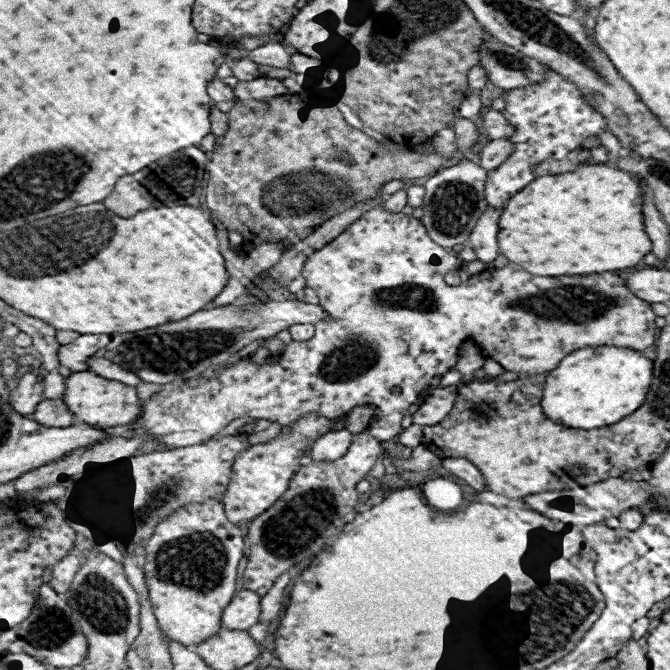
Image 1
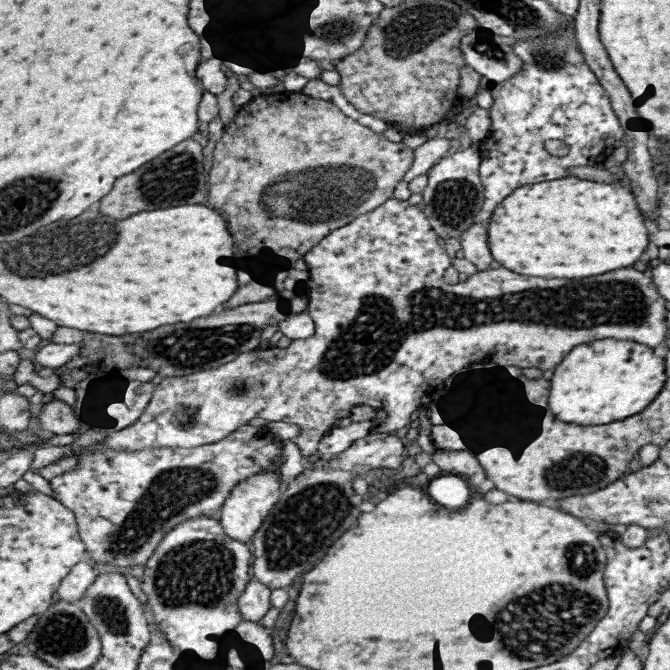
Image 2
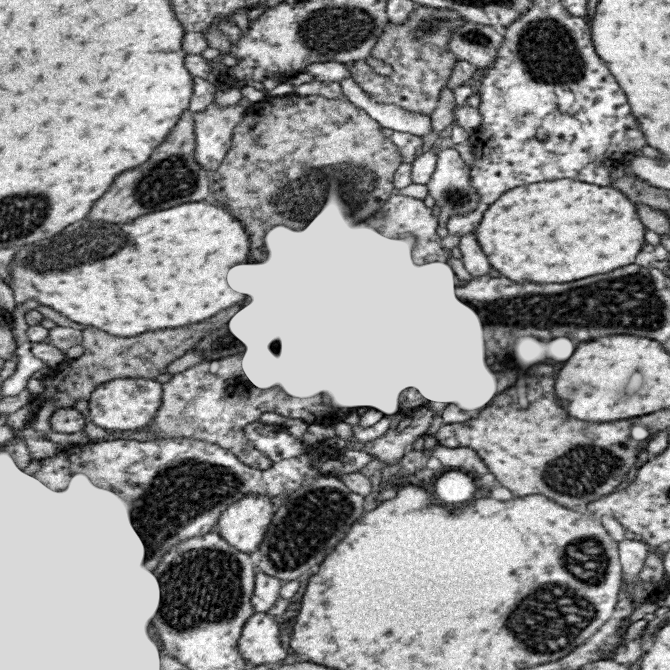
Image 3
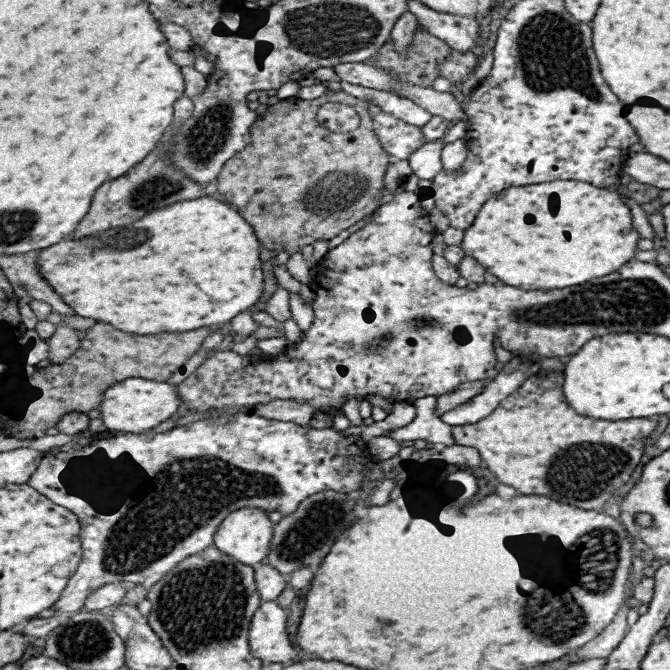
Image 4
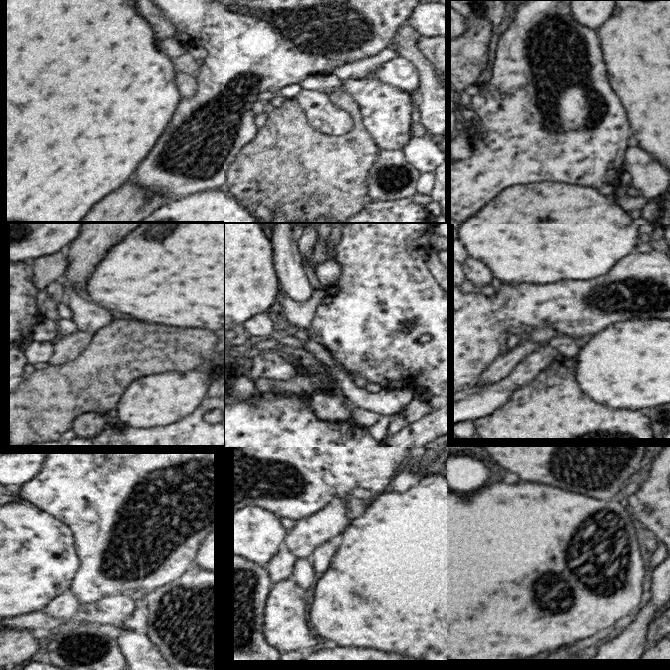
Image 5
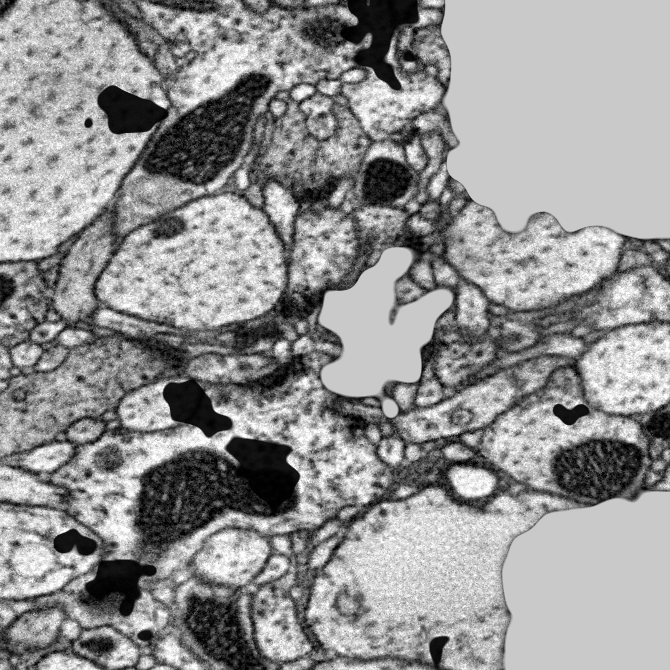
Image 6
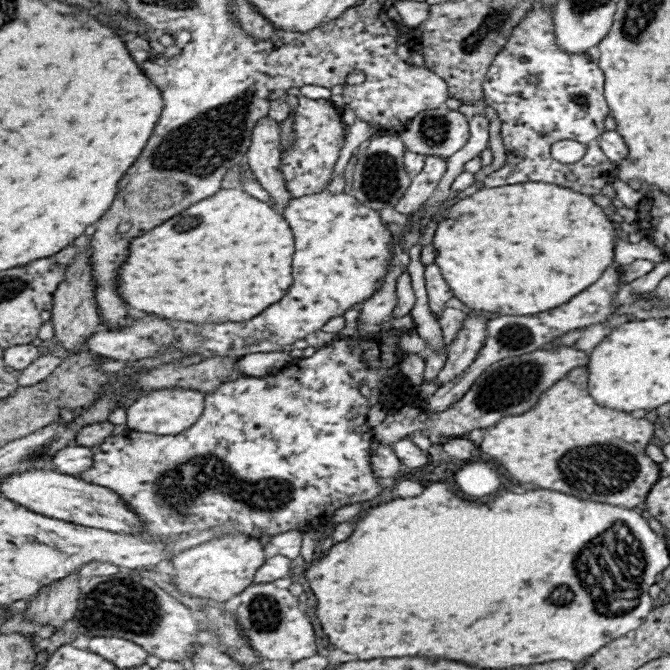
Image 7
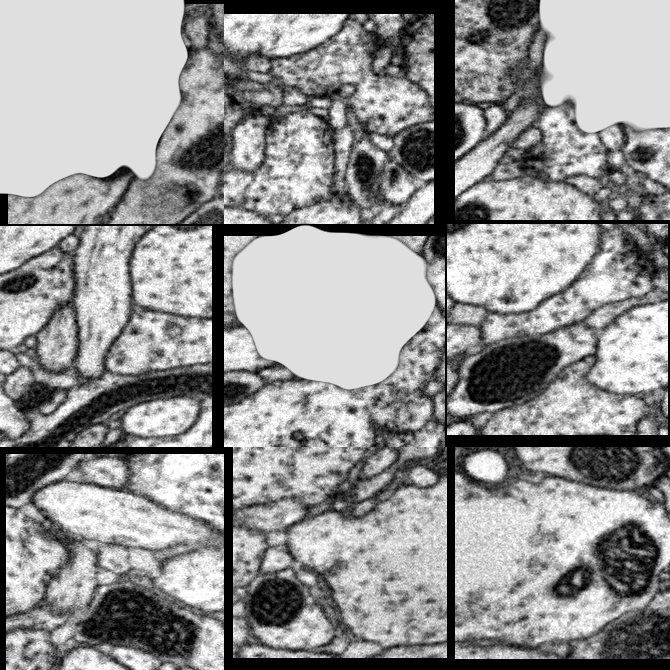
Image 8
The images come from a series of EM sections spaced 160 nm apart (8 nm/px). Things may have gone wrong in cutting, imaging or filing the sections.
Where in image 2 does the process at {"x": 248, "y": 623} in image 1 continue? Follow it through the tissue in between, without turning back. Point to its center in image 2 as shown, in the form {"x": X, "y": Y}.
{"x": 254, "y": 604}

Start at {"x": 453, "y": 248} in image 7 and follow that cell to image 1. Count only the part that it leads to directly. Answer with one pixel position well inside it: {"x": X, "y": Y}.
{"x": 590, "y": 221}

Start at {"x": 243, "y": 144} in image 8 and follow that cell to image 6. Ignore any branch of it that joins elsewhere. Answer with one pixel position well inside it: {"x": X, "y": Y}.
{"x": 280, "y": 203}

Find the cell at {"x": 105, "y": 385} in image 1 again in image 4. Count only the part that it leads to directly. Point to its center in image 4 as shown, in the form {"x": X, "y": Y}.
{"x": 137, "y": 403}

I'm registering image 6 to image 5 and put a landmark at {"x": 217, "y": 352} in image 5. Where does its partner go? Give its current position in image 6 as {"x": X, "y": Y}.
{"x": 207, "y": 354}

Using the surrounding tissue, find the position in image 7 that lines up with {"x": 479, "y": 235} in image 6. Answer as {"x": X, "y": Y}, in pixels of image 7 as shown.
{"x": 479, "y": 235}

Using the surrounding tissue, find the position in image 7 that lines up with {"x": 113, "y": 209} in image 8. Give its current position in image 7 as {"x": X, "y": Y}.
{"x": 105, "y": 205}

